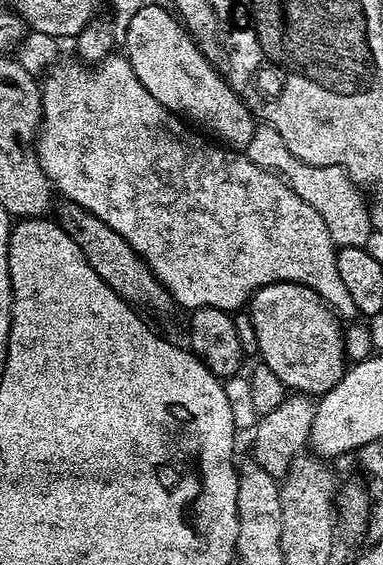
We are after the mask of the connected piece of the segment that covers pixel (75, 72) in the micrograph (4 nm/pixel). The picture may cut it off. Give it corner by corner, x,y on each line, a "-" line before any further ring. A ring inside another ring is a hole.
126,55
106,56
94,66
88,66
83,62
74,63
52,64
41,80
43,120
39,124
37,137
41,166
51,179
54,191
58,195
60,192
60,197
77,202
77,206
85,206
89,214
97,214
97,218
101,218
105,226
113,226
113,230
117,230
117,234
121,234
121,238
125,238
125,242
129,242
129,246
137,250
137,254
153,270
155,277
167,287
167,293
178,307
180,304
181,307
187,308
186,310
216,308
222,312
234,313
242,309
257,290
288,280
291,284
304,284
306,288
313,290
340,317
356,315
353,298
349,295
349,289
343,285
340,272
337,271
337,246
333,238
329,238
329,230
322,221
321,214
317,214
317,210
313,210
309,202
301,199
282,176
249,162
249,158
242,151
225,148
218,142
212,142
206,135
184,123
168,108
161,106
161,102
157,102
157,98
153,98
153,94
149,94
149,90
141,86
141,81
138,80
137,74
133,74
133,66
129,66

